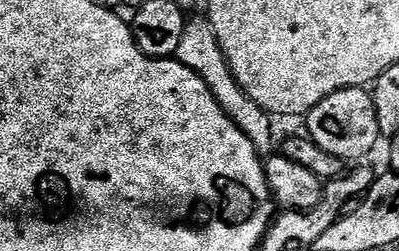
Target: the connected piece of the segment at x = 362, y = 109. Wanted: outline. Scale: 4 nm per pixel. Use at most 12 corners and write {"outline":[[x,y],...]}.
{"outline":[[359,86],[307,115],[308,137],[342,160],[382,137],[373,95]]}

